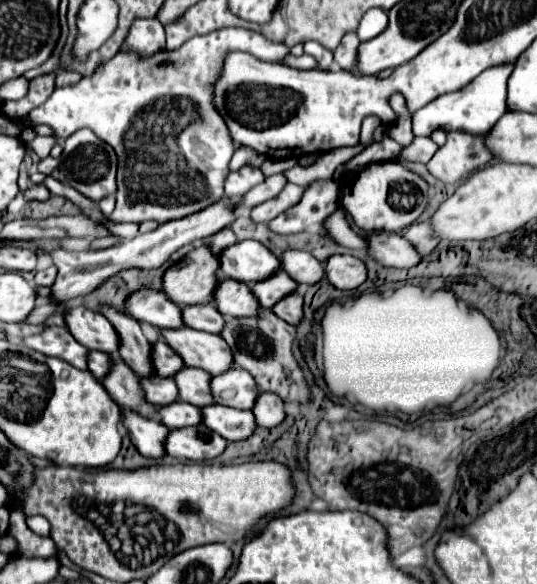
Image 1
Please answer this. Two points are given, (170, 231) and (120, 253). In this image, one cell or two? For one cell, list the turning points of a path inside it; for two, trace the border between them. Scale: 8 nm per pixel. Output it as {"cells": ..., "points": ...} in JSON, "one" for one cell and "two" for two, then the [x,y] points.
{"cells":"one","points":[[145,244]]}

